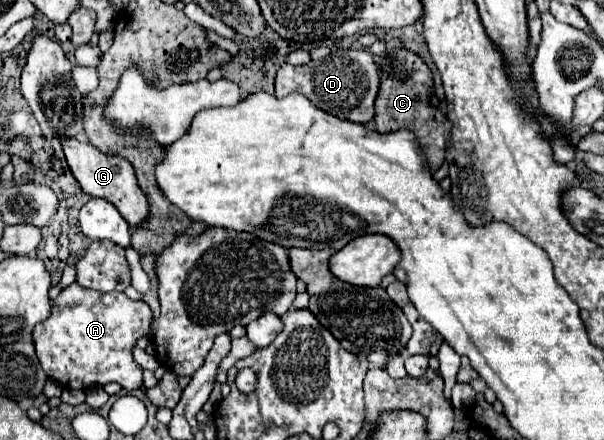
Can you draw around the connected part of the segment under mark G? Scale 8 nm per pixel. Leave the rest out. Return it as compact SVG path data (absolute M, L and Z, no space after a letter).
M66 138L62 142L62 148L64 148L64 156L66 156L66 162L68 162L74 178L80 182L80 186L86 194L90 194L92 198L104 198L104 200L112 202L130 226L140 224L148 216L148 202L136 182L134 168L130 166L130 162L126 162L120 156L104 154L96 146L88 144L88 142L78 142L76 138Z

